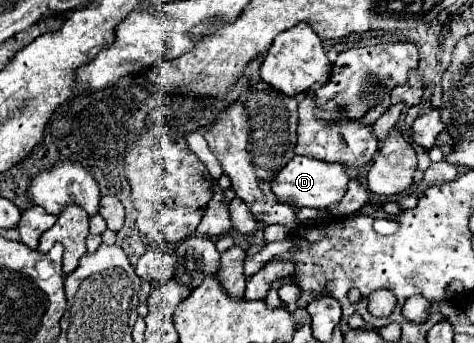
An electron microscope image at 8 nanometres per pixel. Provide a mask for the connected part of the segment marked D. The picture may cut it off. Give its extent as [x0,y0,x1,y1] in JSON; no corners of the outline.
[272,155,350,209]

